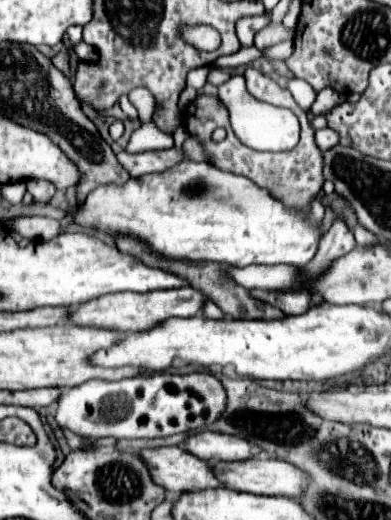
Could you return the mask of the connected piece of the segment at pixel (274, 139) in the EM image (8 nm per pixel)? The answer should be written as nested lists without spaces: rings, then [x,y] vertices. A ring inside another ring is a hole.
[[[236,74],[228,82],[218,86],[218,96],[230,112],[230,123],[233,132],[248,148],[280,152],[280,150],[292,150],[298,144],[298,136],[300,136],[298,118],[286,108],[276,108],[276,106],[268,105],[268,103],[266,106],[266,104],[250,98],[250,94],[246,90],[244,76]]]

